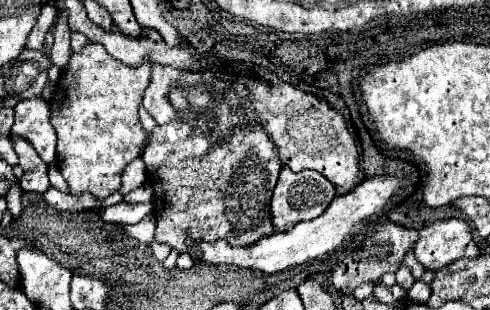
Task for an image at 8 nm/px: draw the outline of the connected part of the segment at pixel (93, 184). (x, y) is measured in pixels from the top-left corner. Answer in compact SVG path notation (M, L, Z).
M86 43L80 53L70 55L64 67L56 93L50 101L50 123L58 133L56 165L64 175L70 193L92 193L104 199L120 189L124 167L140 157L146 131L140 125L138 109L144 89L150 81L149 61L140 67L130 67L108 55L100 43Z

